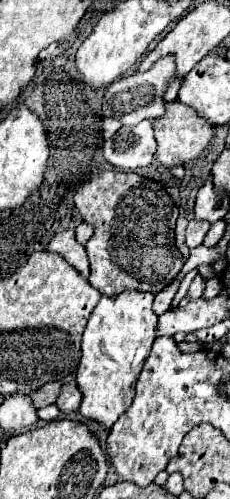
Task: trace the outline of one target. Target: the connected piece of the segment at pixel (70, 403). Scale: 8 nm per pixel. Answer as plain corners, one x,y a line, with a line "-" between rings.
70,379
70,381
66,381
62,385
62,391
60,391
58,399
56,399
56,407
62,413
72,413
72,411
76,411
80,407
80,401
82,401
82,393
80,393
76,381

